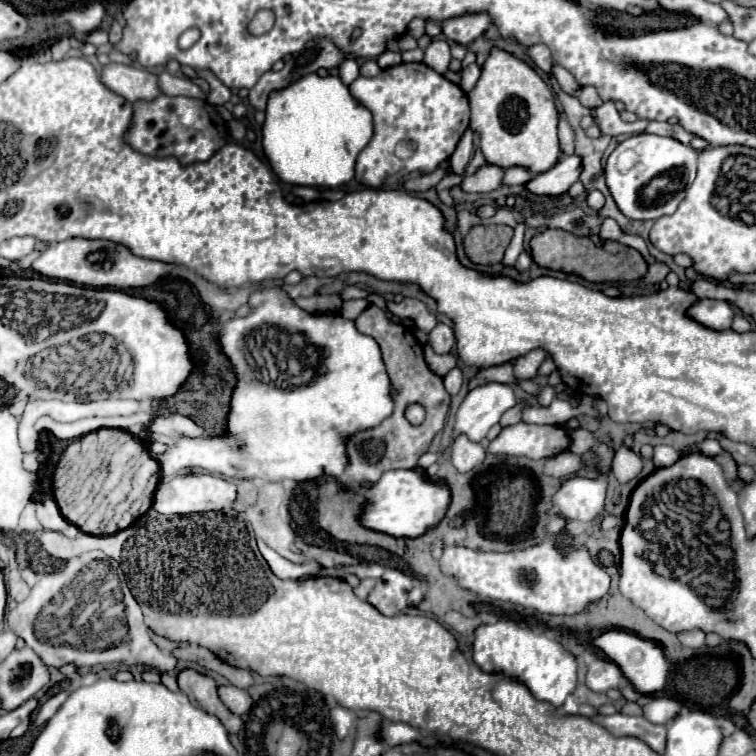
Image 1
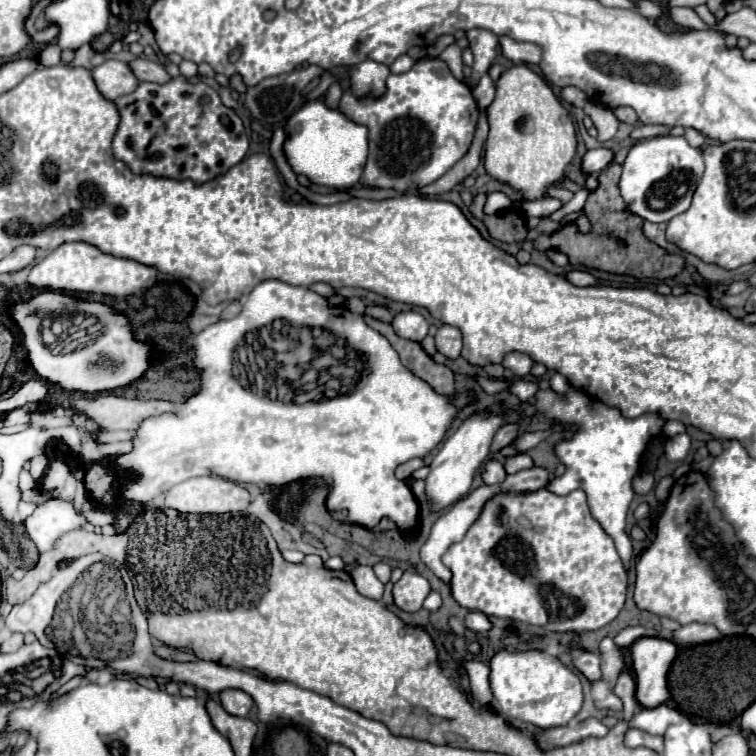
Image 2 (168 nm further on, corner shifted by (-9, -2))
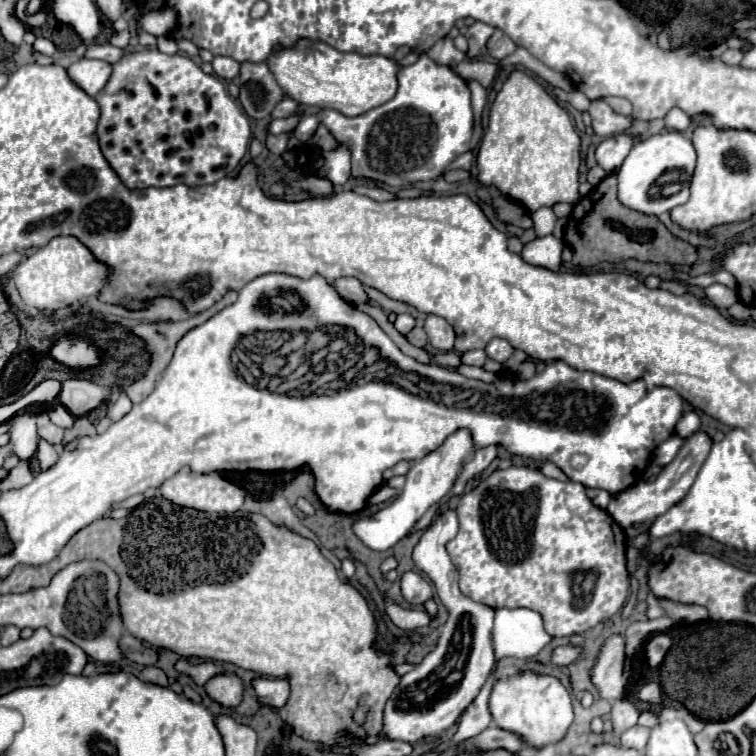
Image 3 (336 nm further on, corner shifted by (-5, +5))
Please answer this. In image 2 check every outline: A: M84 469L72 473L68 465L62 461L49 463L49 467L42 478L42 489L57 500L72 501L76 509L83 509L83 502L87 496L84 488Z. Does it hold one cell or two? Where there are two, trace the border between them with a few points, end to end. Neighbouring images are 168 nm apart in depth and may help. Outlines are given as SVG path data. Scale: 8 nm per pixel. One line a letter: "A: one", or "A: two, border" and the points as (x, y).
A: one

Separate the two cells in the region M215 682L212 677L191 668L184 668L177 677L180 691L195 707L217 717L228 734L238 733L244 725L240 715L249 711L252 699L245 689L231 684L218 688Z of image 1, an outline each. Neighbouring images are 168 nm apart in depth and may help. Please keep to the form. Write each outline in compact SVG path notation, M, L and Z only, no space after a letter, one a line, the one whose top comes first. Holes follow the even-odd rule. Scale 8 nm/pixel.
M184 668L178 673L177 683L180 691L189 697L195 707L202 709L202 712L209 713L209 716L217 717L228 734L238 733L243 728L241 716L237 716L219 699L216 681L210 676L199 673L191 668Z
M231 684L219 687L218 694L223 705L237 716L247 713L252 704L252 699L245 689L235 687Z

